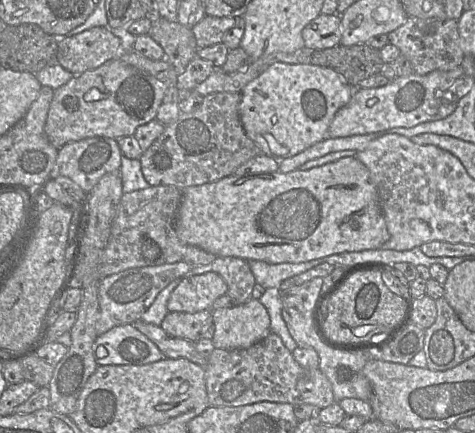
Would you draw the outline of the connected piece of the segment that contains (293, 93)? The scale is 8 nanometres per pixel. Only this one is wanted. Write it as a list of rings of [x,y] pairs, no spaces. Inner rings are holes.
[[[276,62],[249,82],[241,91],[240,121],[246,135],[261,149],[263,154],[276,158],[289,158],[329,138],[329,126],[339,109],[351,99],[357,86],[347,83],[331,68],[313,64],[289,64]]]

